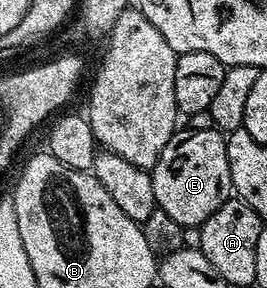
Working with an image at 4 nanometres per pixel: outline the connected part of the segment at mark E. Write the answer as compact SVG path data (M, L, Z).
M217 128L206 131L182 129L171 136L164 152L160 152L153 170L150 171L154 200L157 209L168 212L168 216L172 216L172 220L176 220L176 224L183 227L201 227L202 222L208 220L208 216L212 216L212 212L216 212L216 208L220 208L220 204L224 204L232 197L234 185L232 184L232 172L228 168L226 134Z

